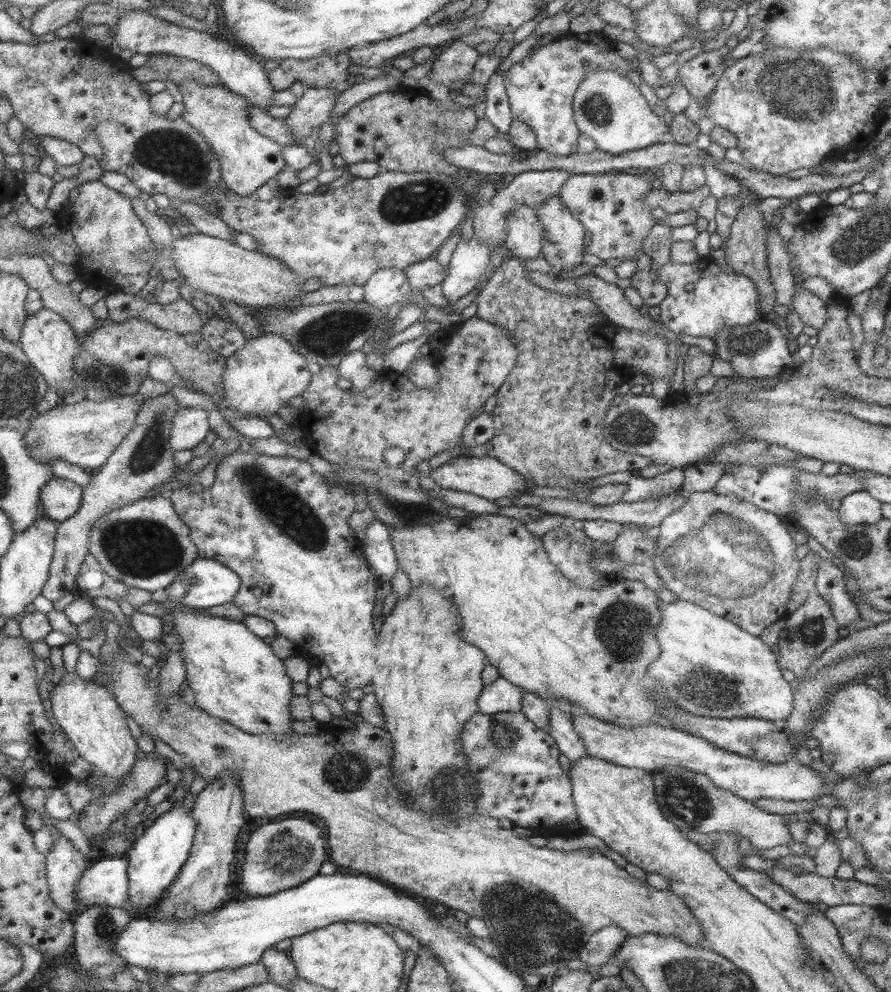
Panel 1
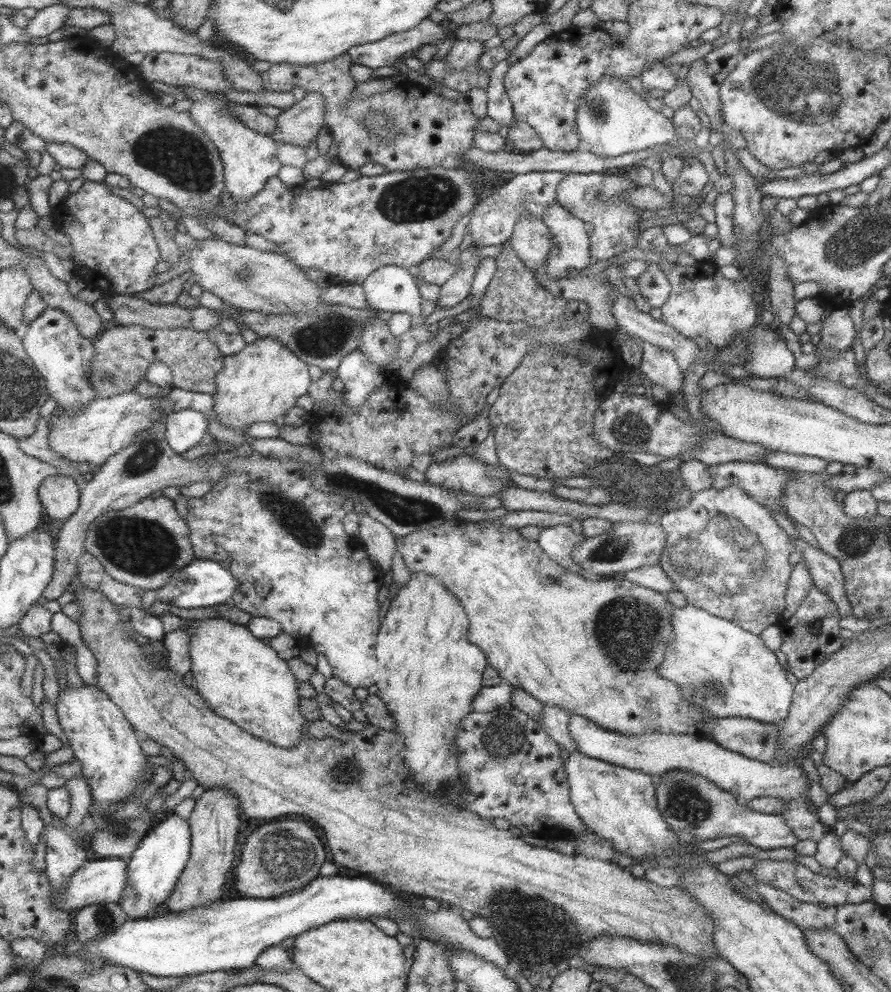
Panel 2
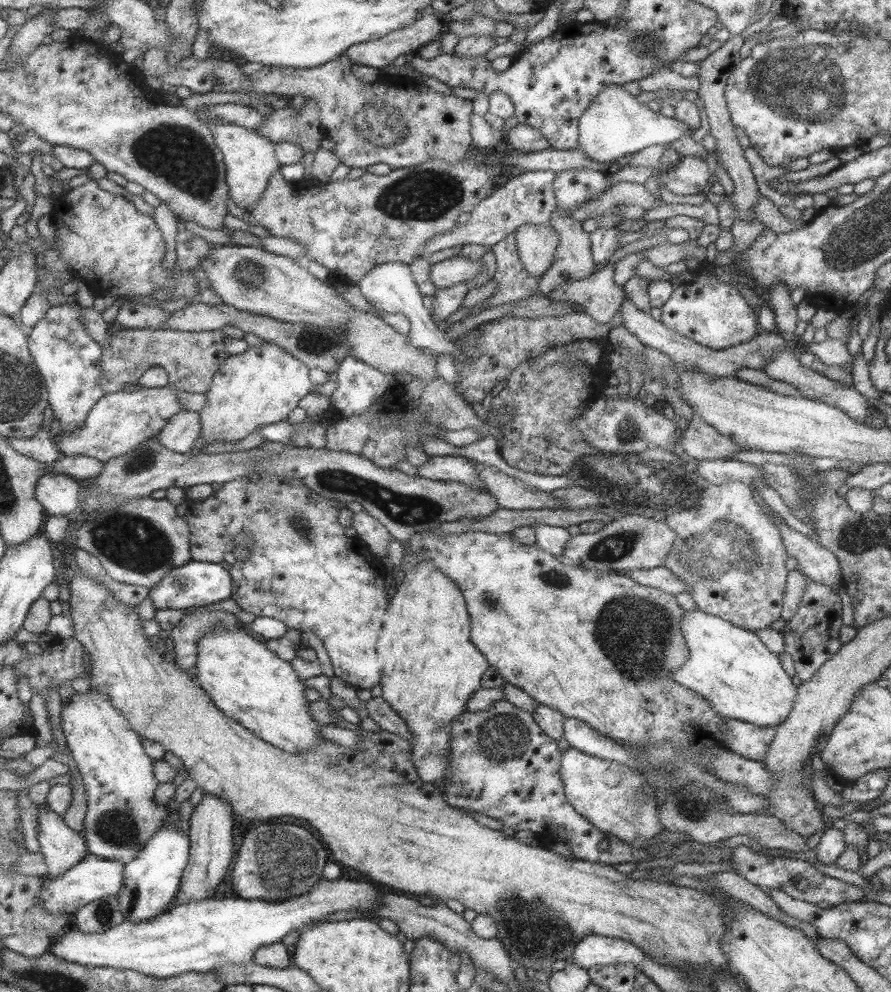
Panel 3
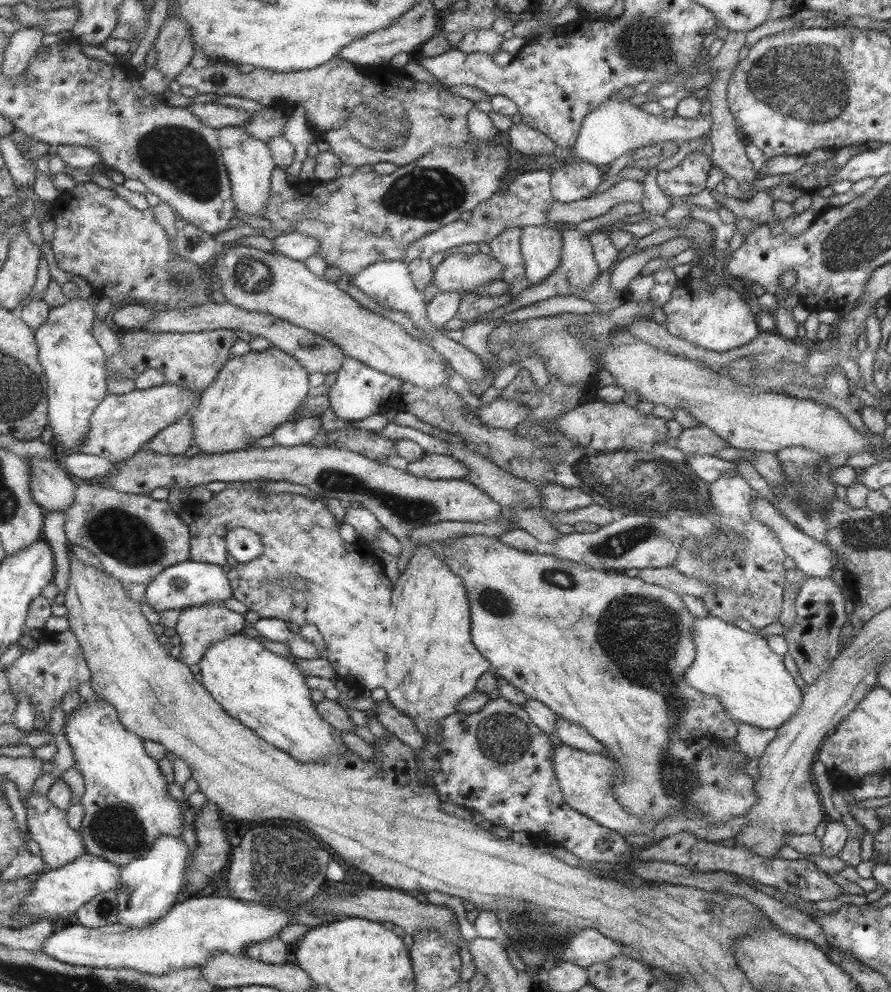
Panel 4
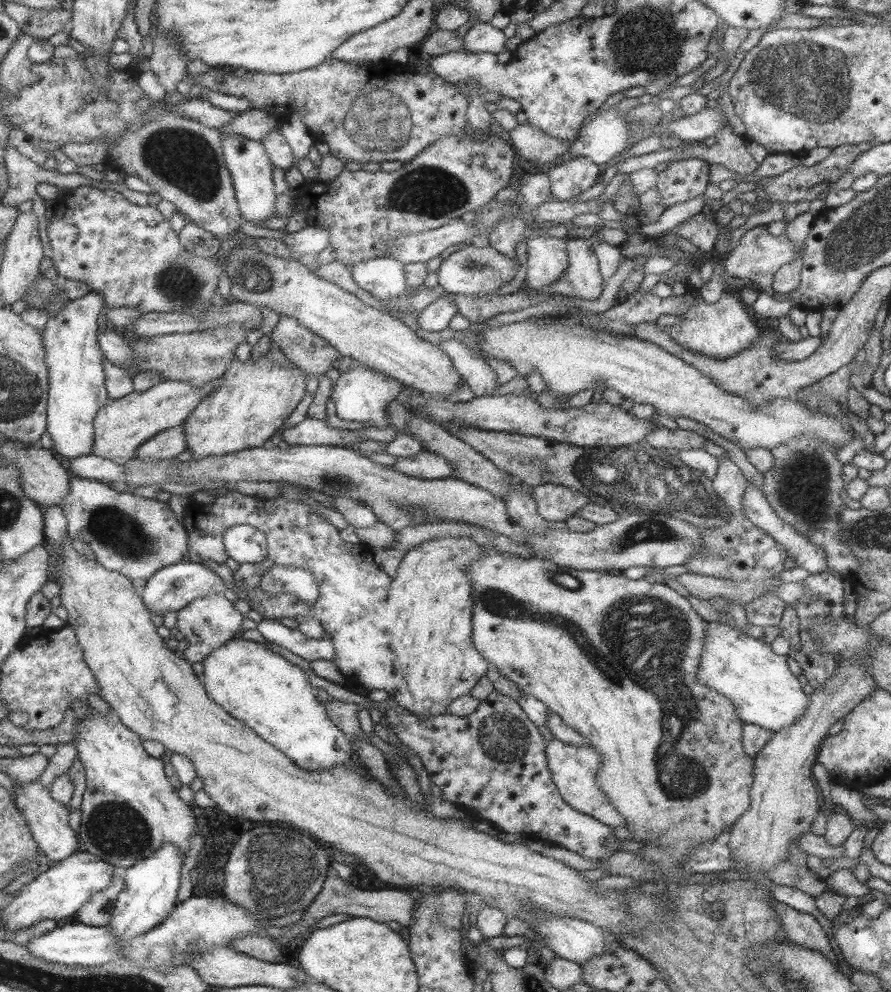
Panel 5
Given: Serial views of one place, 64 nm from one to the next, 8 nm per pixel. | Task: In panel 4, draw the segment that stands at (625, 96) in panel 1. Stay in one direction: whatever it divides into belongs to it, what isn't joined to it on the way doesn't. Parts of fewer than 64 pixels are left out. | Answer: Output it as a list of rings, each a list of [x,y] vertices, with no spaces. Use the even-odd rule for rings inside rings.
[[[615,91],[607,96],[595,109],[590,110],[582,120],[578,138],[567,155],[593,163],[604,169],[615,158],[619,158],[621,154],[629,152],[629,150],[654,143],[662,144],[669,141],[680,143],[684,140],[696,139],[707,135],[710,129],[708,115],[698,113],[693,119],[681,118],[677,115],[671,118],[665,118],[662,114],[649,116],[648,112],[641,110],[627,100],[627,97],[618,95]]]

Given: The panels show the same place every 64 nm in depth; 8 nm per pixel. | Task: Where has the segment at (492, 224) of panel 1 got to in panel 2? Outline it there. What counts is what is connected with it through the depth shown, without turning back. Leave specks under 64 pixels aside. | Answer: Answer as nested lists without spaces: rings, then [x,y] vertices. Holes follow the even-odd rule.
[[[526,172],[516,174],[507,182],[501,182],[497,188],[481,197],[480,202],[473,207],[472,217],[468,225],[472,244],[477,247],[497,246],[508,240],[514,222],[521,215],[531,215],[541,219],[542,213],[555,204],[557,185],[566,174],[562,172]]]

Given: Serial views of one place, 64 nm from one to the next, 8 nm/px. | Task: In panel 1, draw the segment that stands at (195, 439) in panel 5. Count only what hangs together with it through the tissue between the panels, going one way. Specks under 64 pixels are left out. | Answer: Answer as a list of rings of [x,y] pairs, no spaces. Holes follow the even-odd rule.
[[[263,333],[258,337],[246,339],[246,342],[241,349],[226,357],[226,367],[222,376],[222,383],[224,386],[224,390],[222,392],[222,396],[220,397],[223,398],[225,406],[227,406],[229,410],[239,412],[239,416],[245,416],[245,418],[257,418],[258,416],[267,416],[259,415],[259,412],[275,412],[275,410],[279,410],[280,408],[287,406],[289,399],[293,398],[293,396],[301,396],[301,394],[303,394],[306,390],[306,386],[310,384],[310,380],[309,370],[307,370],[306,358],[303,358],[303,355],[299,354],[298,351],[294,349],[294,346],[290,342],[287,342],[287,339],[283,338],[282,335]]]

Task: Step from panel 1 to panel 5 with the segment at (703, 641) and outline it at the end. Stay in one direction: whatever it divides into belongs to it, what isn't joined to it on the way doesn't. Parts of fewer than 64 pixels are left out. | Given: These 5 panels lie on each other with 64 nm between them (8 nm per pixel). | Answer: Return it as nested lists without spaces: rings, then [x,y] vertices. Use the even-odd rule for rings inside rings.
[[[707,623],[705,648],[699,654],[699,683],[730,699],[744,723],[778,732],[793,725],[809,705],[799,682],[787,670],[785,657],[787,655],[777,656],[766,642],[743,634],[735,627]]]

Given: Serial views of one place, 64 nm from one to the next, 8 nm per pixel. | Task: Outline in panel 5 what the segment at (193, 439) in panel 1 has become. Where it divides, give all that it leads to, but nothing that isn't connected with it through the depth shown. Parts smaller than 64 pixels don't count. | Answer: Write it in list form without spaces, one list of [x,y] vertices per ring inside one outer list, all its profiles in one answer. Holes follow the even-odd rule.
[[[182,426],[163,430],[150,441],[146,441],[135,455],[141,462],[155,462],[155,460],[174,459],[177,454],[186,450],[186,438]]]

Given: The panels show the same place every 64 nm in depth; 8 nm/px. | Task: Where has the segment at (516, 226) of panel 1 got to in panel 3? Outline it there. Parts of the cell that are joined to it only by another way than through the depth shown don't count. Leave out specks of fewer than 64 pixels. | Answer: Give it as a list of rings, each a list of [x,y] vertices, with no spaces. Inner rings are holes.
[[[525,223],[513,232],[518,257],[526,273],[541,278],[553,264],[554,250],[558,246],[558,233],[549,224]]]

